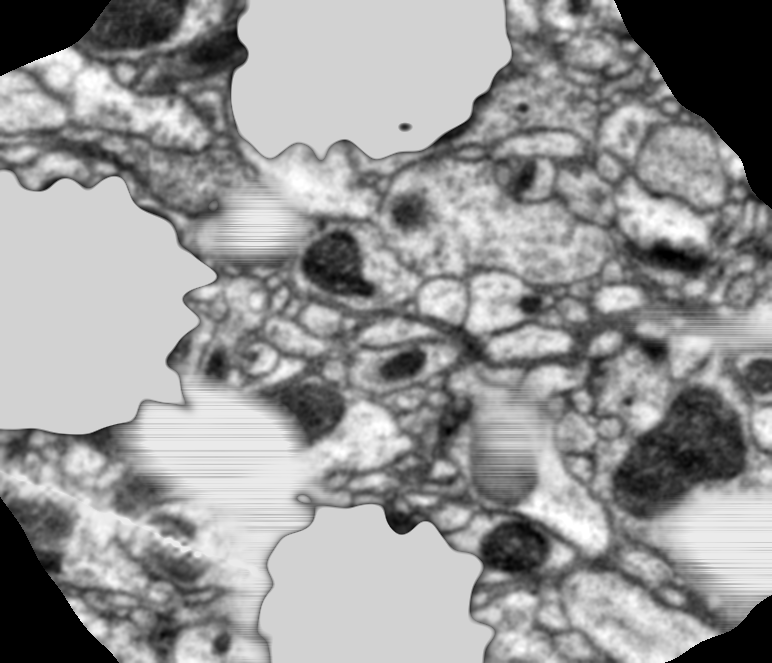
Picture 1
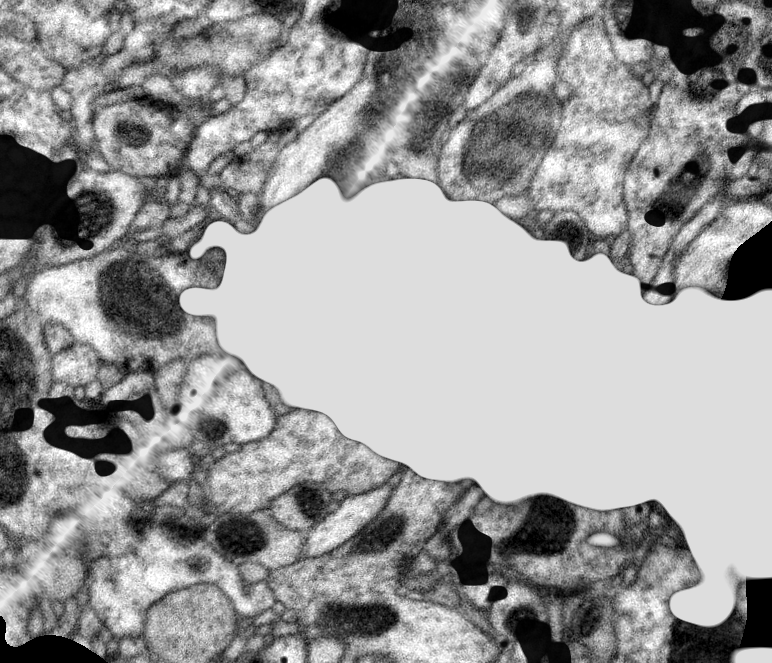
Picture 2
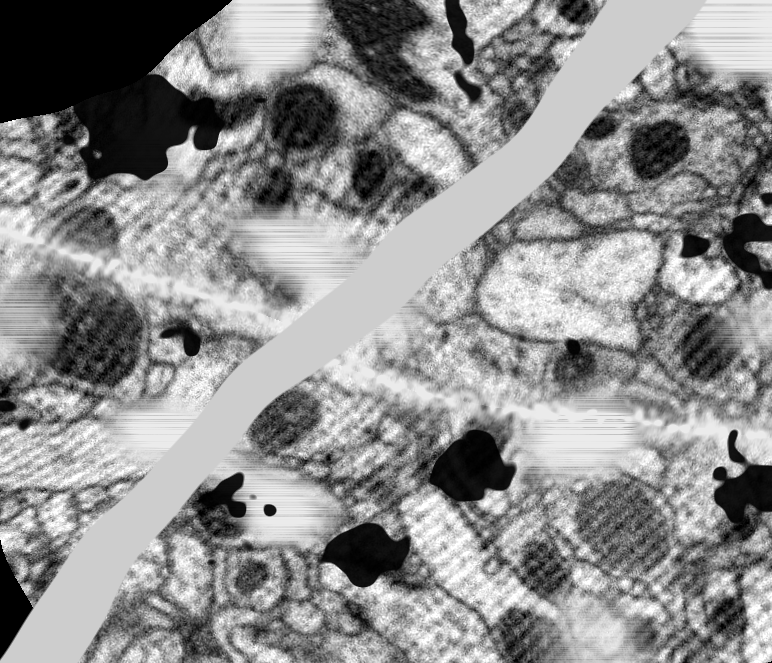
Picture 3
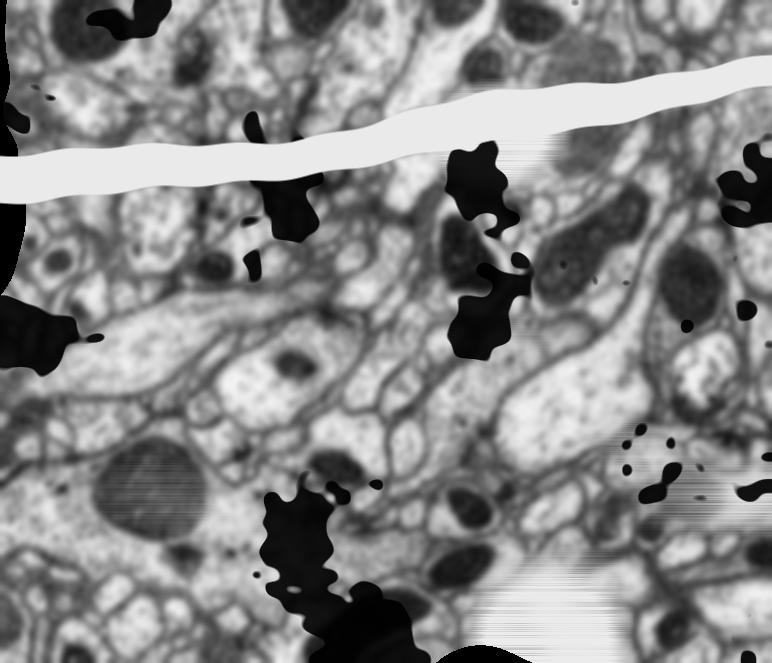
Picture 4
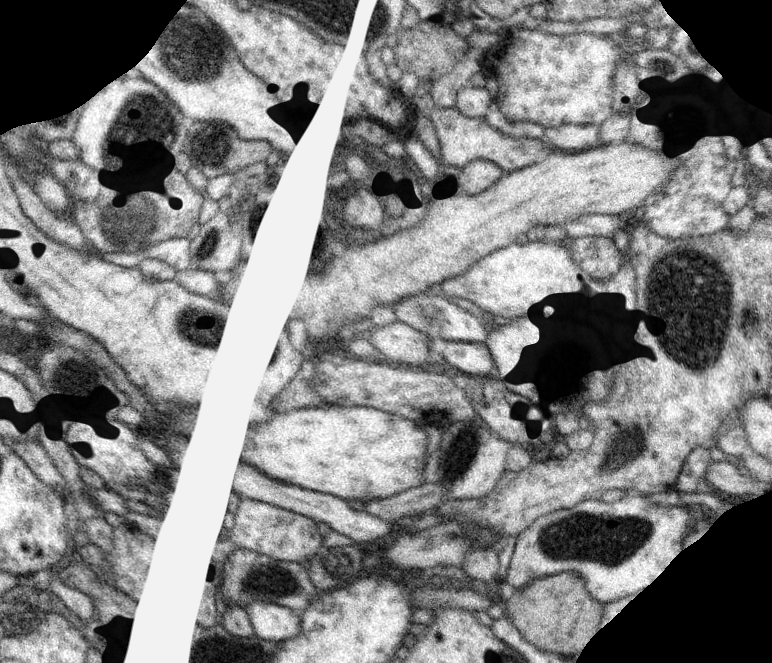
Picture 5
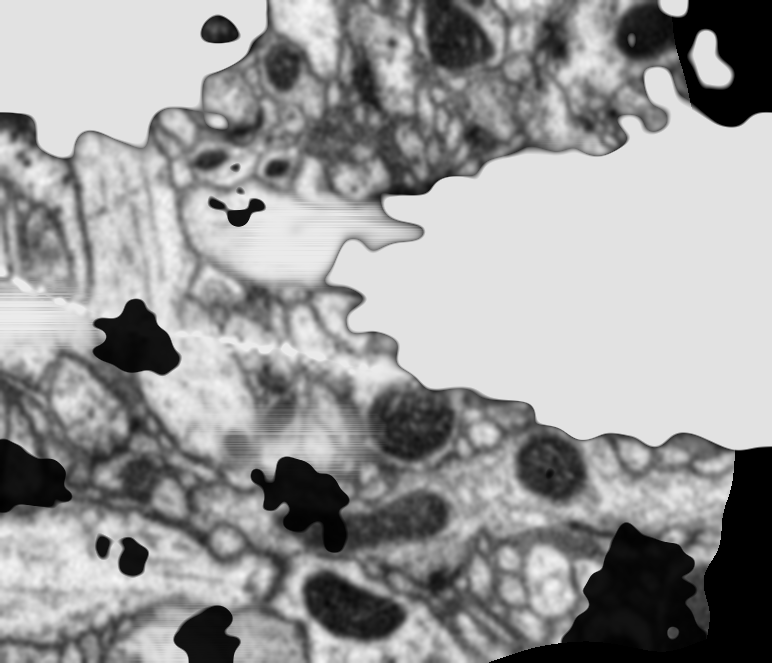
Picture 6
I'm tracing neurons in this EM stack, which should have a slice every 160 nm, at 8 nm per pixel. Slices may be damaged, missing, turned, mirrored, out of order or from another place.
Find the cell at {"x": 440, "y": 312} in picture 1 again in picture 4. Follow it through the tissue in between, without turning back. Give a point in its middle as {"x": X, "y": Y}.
{"x": 409, "y": 442}

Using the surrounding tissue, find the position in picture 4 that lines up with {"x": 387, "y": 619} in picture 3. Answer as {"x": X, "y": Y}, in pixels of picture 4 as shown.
{"x": 326, "y": 85}

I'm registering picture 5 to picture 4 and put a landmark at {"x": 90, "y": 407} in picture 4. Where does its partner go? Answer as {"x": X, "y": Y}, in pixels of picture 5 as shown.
{"x": 705, "y": 184}

